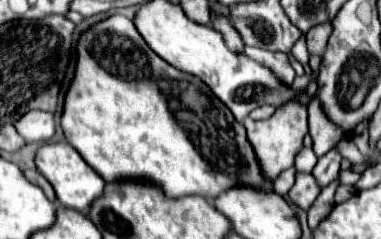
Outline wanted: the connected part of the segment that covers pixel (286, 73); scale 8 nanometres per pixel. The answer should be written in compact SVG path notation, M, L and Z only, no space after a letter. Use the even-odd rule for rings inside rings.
M245 46L245 52L251 58L259 60L261 64L265 64L267 68L271 68L285 84L291 84L293 82L295 72L293 72L293 68L289 64L287 54L283 54L283 52L263 52L261 48L255 48L255 46Z

